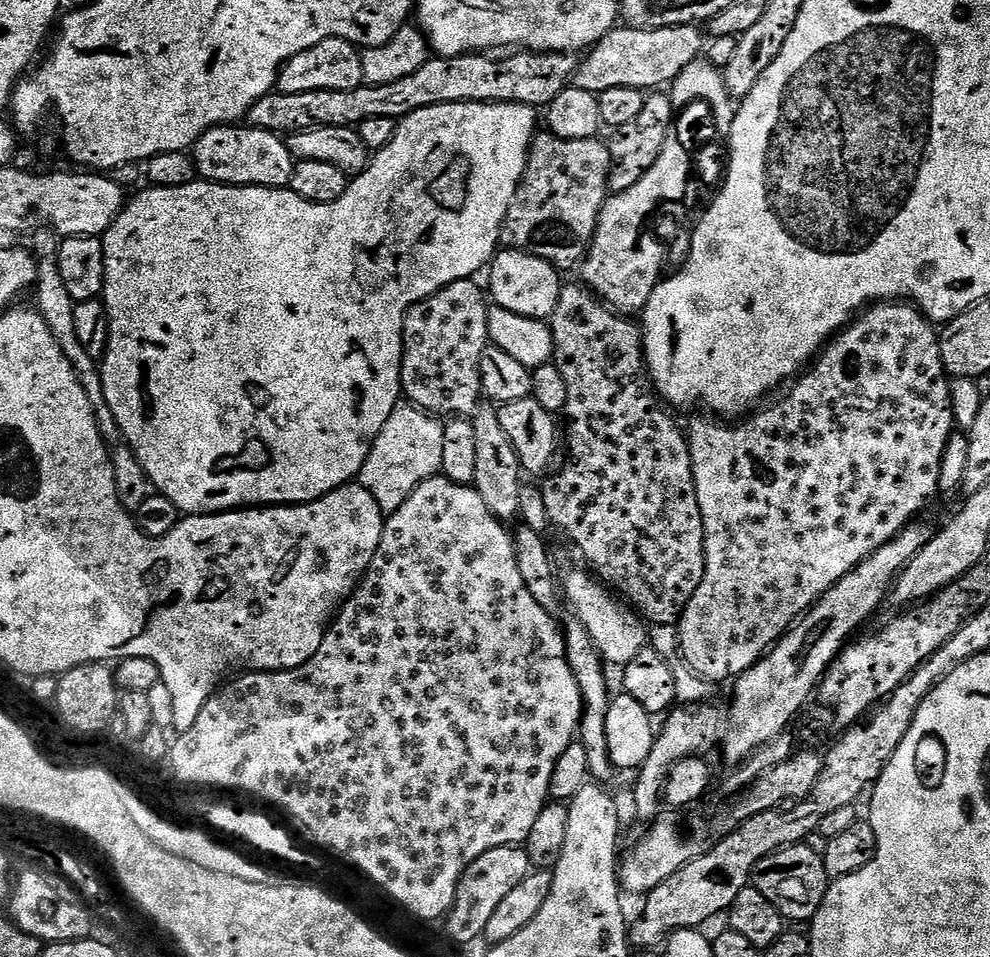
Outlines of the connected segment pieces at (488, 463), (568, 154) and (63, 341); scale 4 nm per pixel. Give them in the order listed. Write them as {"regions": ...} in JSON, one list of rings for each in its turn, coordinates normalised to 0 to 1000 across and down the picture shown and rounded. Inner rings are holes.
{"regions":[[[[486,425],[477,439],[477,444],[482,468],[482,485],[479,495],[481,514],[487,516],[487,525],[495,529],[495,537],[499,537],[506,545],[514,545],[513,543],[517,542],[520,544],[525,538],[527,490],[523,474],[519,470],[519,462],[515,462],[511,449],[507,449],[507,441],[503,441],[500,425]]],[[[553,136],[542,137],[537,143],[537,156],[533,159],[533,172],[529,184],[515,211],[515,219],[511,219],[511,228],[505,241],[505,255],[509,259],[521,259],[524,263],[539,265],[559,276],[563,282],[578,279],[581,281],[598,256],[606,220],[614,210],[614,183],[617,172],[616,157],[609,145],[597,142],[573,146],[564,144]]],[[[38,238],[31,243],[32,259],[30,258],[30,263],[35,269],[34,305],[36,301],[36,315],[34,315],[34,320],[37,325],[40,325],[46,339],[51,341],[51,347],[63,362],[63,368],[67,370],[67,374],[71,374],[71,380],[75,382],[75,387],[79,391],[79,399],[83,399],[83,403],[91,416],[91,424],[95,428],[95,437],[99,441],[99,449],[103,454],[103,458],[110,466],[116,466],[122,463],[123,457],[119,437],[115,437],[115,428],[111,428],[111,420],[107,420],[107,408],[103,408],[101,381],[98,376],[91,374],[91,370],[87,370],[87,366],[83,363],[83,357],[79,357],[79,349],[75,345],[75,324],[79,315],[71,311],[71,303],[67,303],[67,298],[63,295],[63,282],[60,281],[59,276],[62,250],[62,247],[54,242],[52,238]]]]}

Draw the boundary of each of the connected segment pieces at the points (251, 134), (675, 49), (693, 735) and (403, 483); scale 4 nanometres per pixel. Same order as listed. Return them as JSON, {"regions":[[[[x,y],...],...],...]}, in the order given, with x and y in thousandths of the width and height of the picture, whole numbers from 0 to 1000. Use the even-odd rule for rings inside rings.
{"regions":[[[[241,129],[222,130],[208,136],[198,145],[192,162],[198,169],[201,187],[212,192],[235,192],[241,196],[292,195],[300,173],[286,141]]],[[[687,25],[684,29],[635,29],[623,27],[597,50],[591,63],[585,64],[580,80],[581,91],[593,96],[607,97],[624,90],[647,94],[667,94],[697,69],[708,62],[713,50],[713,33],[701,25]]],[[[708,734],[705,736],[687,736],[680,739],[674,745],[673,751],[666,758],[663,766],[663,774],[657,784],[657,792],[641,808],[642,824],[638,828],[638,836],[642,839],[642,848],[651,856],[658,858],[664,852],[663,839],[668,839],[671,825],[671,816],[682,799],[695,790],[707,790],[715,788],[719,781],[728,776],[733,764],[732,753],[727,753],[727,744],[719,737],[719,734]]],[[[418,422],[400,423],[394,437],[390,437],[390,445],[386,445],[362,498],[364,507],[382,525],[385,535],[395,537],[402,533],[426,504],[445,496],[447,452],[448,443],[441,436]]]]}

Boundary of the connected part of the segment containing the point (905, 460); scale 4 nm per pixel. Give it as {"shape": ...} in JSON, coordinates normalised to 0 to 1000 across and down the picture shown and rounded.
{"shape":[[[886,316],[872,323],[832,361],[819,383],[805,392],[800,403],[789,418],[782,419],[777,426],[769,425],[761,429],[746,441],[728,441],[718,434],[707,433],[711,435],[705,436],[693,447],[701,491],[701,508],[705,512],[705,533],[709,533],[713,596],[709,612],[701,617],[701,625],[697,625],[685,649],[687,687],[698,702],[703,702],[716,713],[738,712],[758,700],[758,696],[765,694],[787,671],[789,665],[828,628],[834,617],[855,604],[855,600],[859,600],[859,596],[863,596],[875,582],[883,579],[883,575],[895,571],[895,566],[905,561],[915,549],[922,546],[928,540],[925,538],[949,514],[952,474],[964,450],[962,403],[958,390],[954,388],[946,340],[924,318]]]}

